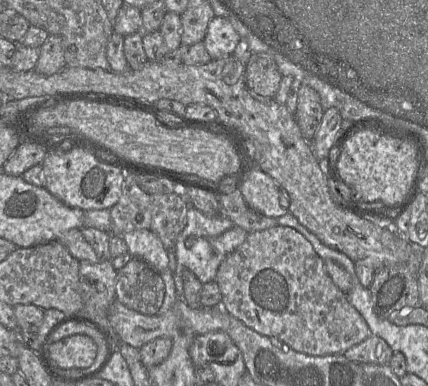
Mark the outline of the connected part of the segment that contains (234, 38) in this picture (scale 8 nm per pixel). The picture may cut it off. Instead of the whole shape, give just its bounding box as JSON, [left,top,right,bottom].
[203,16,240,60]

